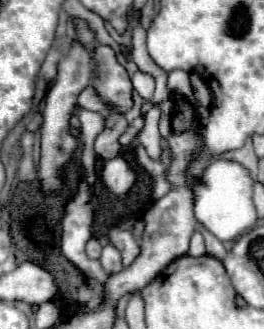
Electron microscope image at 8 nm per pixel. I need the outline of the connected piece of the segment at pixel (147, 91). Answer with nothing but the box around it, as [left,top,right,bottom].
[131,74,155,100]

